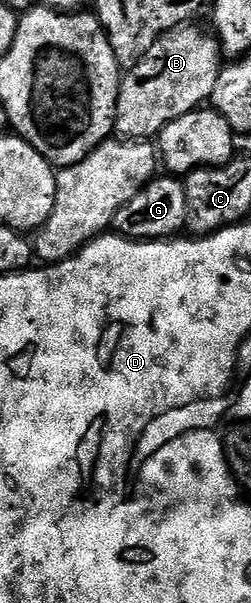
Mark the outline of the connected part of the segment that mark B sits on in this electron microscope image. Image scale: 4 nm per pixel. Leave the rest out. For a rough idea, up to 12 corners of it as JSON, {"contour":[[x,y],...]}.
{"contour":[[163,33],[125,70],[114,133],[157,138],[207,104],[220,46]]}

